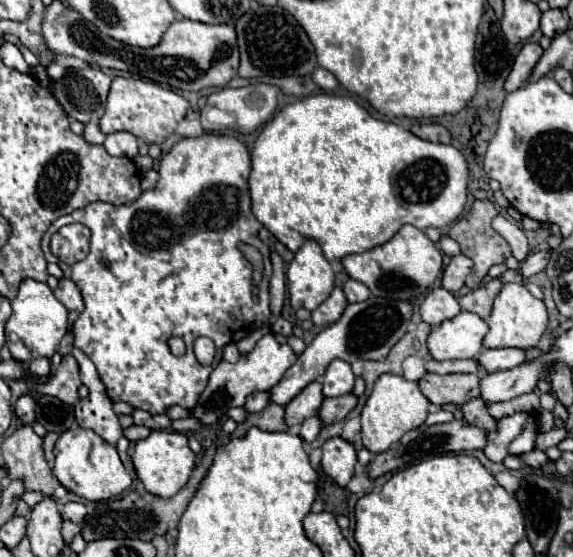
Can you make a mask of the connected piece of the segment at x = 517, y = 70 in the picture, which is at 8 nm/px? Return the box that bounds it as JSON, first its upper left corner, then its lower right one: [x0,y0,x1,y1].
[504,42,544,92]

